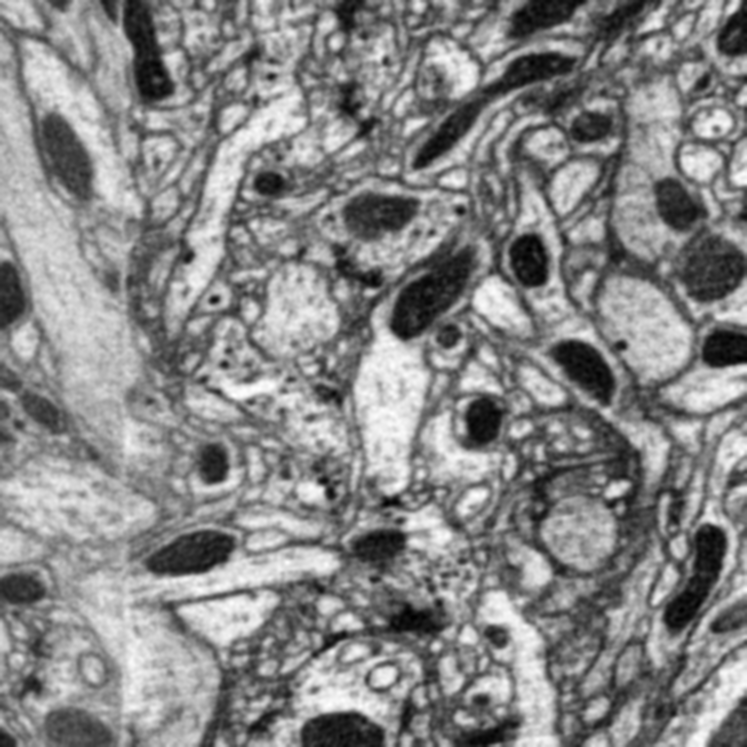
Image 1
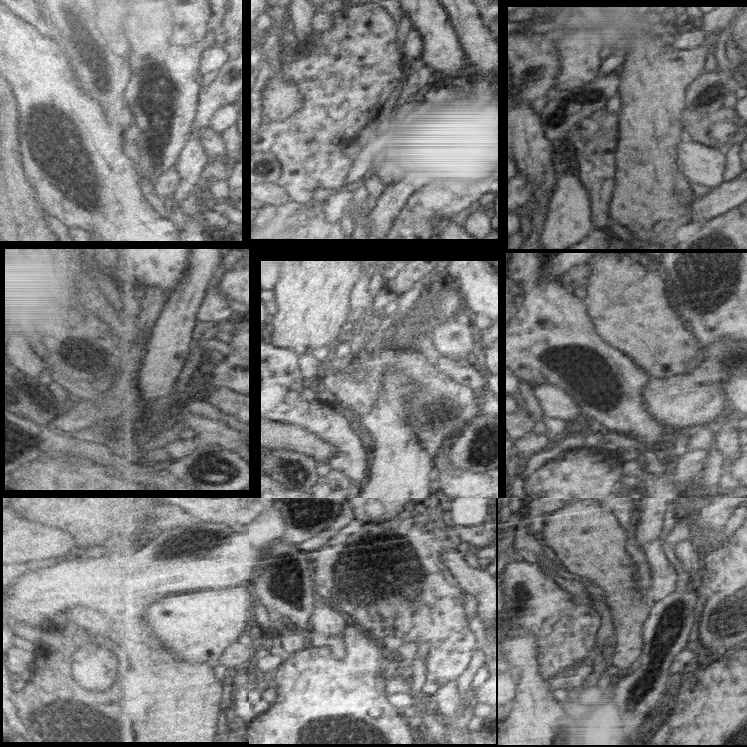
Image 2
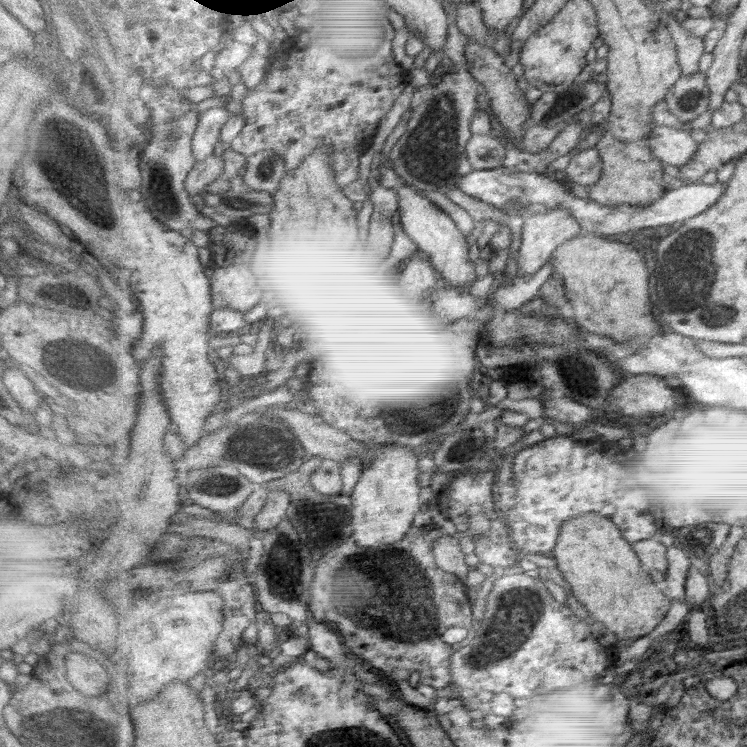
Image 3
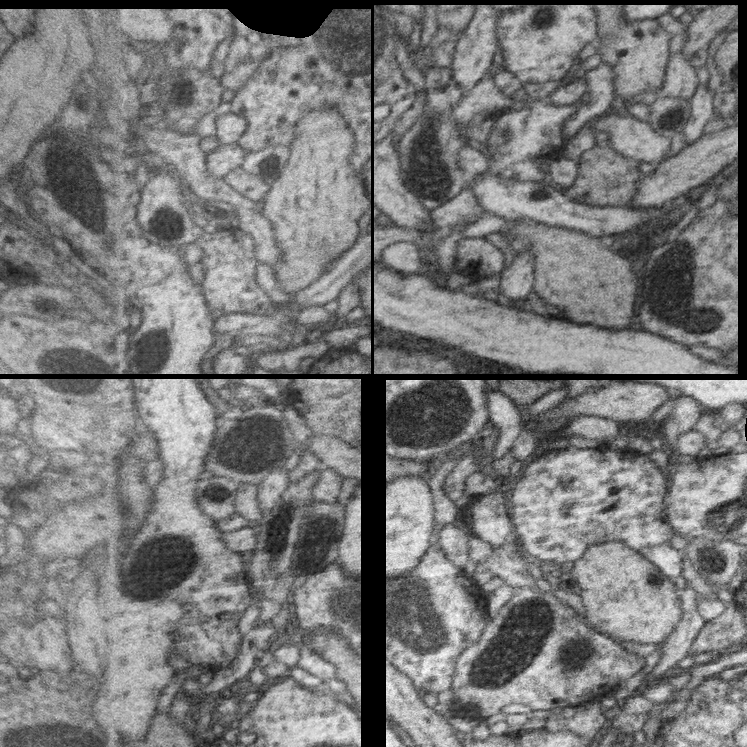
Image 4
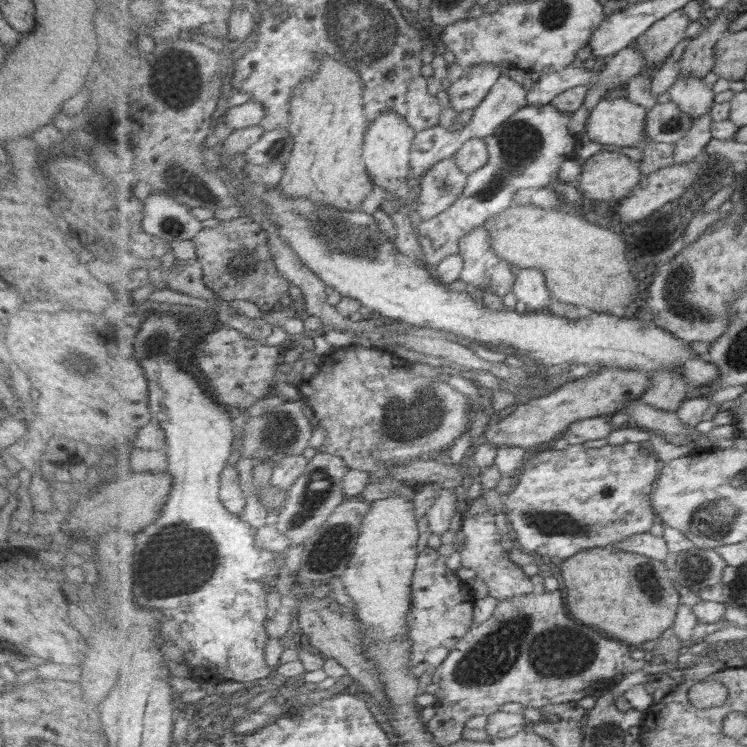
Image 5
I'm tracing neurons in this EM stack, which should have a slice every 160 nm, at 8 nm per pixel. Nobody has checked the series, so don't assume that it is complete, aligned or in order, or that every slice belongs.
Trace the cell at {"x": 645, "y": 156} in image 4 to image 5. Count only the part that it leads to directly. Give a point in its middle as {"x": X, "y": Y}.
{"x": 622, "y": 122}

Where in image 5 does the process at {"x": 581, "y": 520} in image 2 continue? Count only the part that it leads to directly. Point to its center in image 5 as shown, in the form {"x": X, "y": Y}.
{"x": 629, "y": 596}

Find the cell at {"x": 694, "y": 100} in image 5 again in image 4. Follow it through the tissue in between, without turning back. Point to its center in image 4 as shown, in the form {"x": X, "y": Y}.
{"x": 682, "y": 82}

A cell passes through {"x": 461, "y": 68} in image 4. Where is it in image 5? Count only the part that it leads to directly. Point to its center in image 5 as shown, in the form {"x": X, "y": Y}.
{"x": 473, "y": 88}

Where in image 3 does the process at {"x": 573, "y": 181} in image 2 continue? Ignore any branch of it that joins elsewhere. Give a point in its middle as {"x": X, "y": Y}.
{"x": 544, "y": 234}

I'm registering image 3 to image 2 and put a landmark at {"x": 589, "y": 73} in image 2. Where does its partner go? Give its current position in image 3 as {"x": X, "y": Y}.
{"x": 579, "y": 66}

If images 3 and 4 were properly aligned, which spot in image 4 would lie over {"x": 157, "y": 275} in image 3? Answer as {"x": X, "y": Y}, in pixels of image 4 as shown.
{"x": 154, "y": 283}

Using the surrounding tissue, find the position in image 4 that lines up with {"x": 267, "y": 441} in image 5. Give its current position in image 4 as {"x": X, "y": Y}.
{"x": 254, "y": 446}

